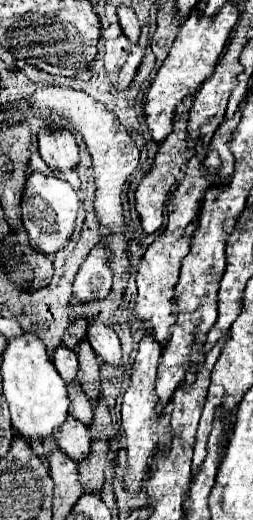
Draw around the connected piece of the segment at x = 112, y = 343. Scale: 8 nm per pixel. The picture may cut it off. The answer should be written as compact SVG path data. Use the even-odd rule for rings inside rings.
M89 322L87 342L93 346L97 358L103 364L111 364L111 366L121 364L121 356L123 356L121 344L119 344L117 334L109 326L103 326L99 322Z

